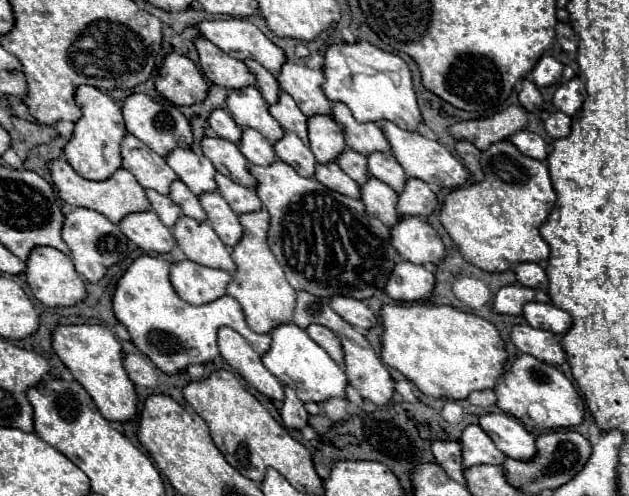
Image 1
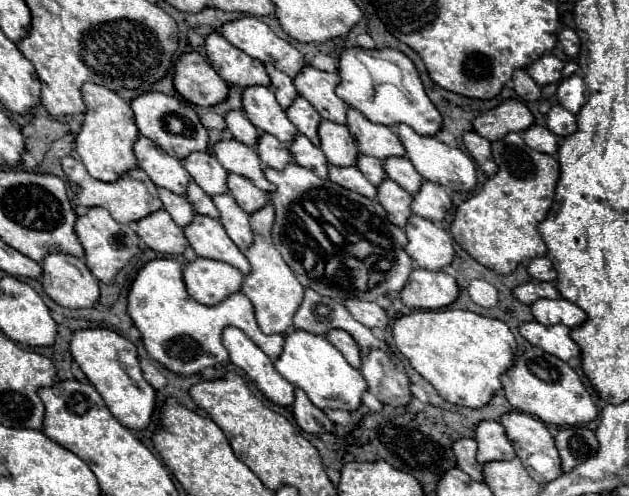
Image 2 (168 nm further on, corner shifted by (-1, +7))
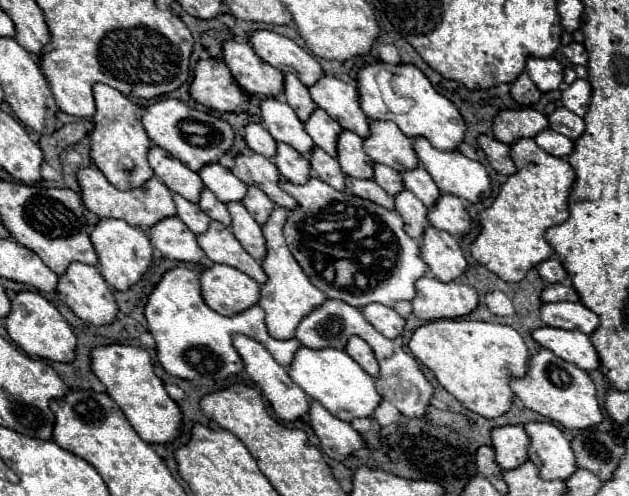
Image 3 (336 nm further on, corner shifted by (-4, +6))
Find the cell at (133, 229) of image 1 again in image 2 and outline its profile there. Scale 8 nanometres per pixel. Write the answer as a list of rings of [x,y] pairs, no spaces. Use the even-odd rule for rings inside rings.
[[[157,210],[133,224],[137,236],[155,252],[183,254],[187,240],[183,228],[177,226],[165,210]]]

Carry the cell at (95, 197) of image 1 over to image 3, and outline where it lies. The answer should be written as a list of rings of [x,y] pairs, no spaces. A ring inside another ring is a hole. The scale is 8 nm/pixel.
[[[90,165],[90,167],[82,167],[78,171],[78,183],[82,187],[82,201],[84,201],[86,209],[92,211],[98,217],[104,217],[104,219],[124,219],[128,225],[138,227],[142,231],[148,231],[158,221],[176,215],[176,207],[174,207],[174,201],[172,201],[172,191],[156,177],[152,177],[150,181],[146,181],[138,189],[120,191],[104,177],[104,173],[98,167]]]

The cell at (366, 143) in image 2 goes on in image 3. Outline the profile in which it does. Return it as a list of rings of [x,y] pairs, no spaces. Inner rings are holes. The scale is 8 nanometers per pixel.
[[[372,121],[370,137],[364,139],[364,151],[374,163],[388,165],[398,173],[418,167],[414,139],[406,137],[394,121]]]

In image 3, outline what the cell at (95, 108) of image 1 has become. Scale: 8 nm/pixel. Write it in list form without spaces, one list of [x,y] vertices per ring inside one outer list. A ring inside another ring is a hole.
[[[104,83],[94,85],[94,99],[96,99],[96,115],[92,117],[94,129],[88,135],[92,143],[92,161],[116,189],[142,187],[150,177],[154,177],[154,171],[150,169],[146,159],[150,139],[142,125],[144,107],[135,104],[128,97],[124,97],[118,89],[112,89],[110,85]]]

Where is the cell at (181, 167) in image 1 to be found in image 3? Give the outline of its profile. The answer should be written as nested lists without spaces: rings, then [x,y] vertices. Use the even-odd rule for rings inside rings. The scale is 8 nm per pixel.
[[[212,163],[206,165],[200,171],[200,177],[204,181],[204,185],[222,201],[222,203],[230,203],[230,201],[242,201],[246,197],[246,183],[242,183],[230,169],[222,167],[220,163]]]

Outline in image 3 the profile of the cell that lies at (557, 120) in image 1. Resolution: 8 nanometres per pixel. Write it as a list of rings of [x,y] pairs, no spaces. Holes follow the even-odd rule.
[[[558,107],[558,109],[548,117],[548,121],[550,121],[550,127],[552,127],[554,131],[566,135],[566,137],[572,139],[572,141],[576,141],[576,139],[584,133],[584,127],[586,127],[586,125],[584,125],[584,119],[578,117],[578,115],[574,115],[574,113],[568,111],[566,107]]]

